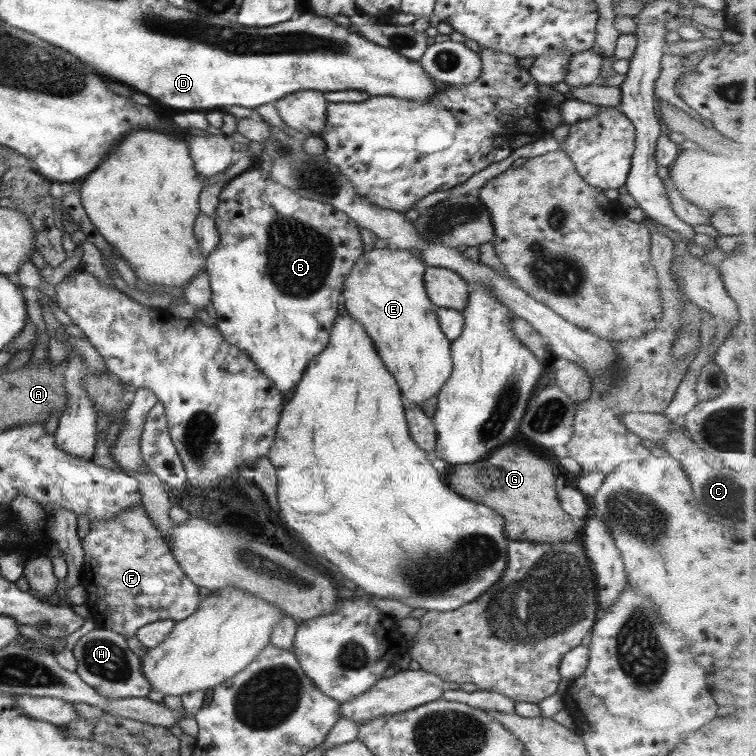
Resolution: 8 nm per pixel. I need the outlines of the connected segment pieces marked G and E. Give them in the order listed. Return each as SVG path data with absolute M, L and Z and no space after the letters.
M504 446L493 452L495 454L485 460L448 465L443 474L448 486L461 498L495 510L495 514L503 519L503 536L509 541L573 541L575 527L572 518L560 507L557 492L560 478L553 472L551 464L515 446Z
M373 248L361 253L342 282L341 298L345 312L358 322L372 340L375 350L398 384L403 406L413 403L419 406L443 386L451 374L450 340L445 338L437 322L437 307L427 298L423 273L427 265L405 249Z

